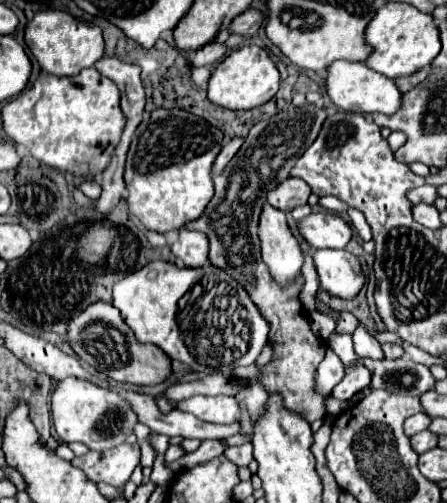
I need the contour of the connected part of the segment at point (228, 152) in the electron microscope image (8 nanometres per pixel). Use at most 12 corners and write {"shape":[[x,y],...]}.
{"shape":[[234,137],[214,161],[214,173],[238,153],[244,138]]}

